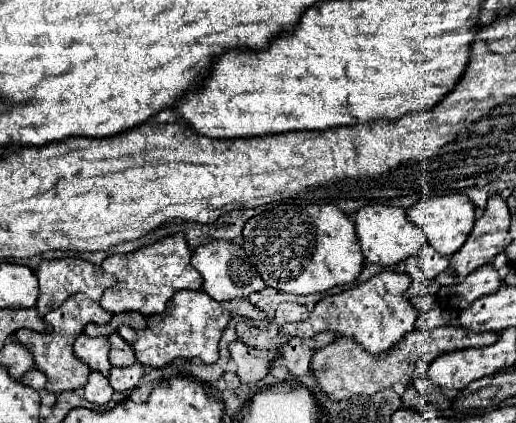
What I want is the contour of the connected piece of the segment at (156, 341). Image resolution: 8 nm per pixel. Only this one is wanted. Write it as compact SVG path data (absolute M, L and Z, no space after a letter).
M177 291L173 299L167 303L167 309L159 315L147 317L147 329L131 329L131 327L119 327L119 335L133 345L135 357L139 363L149 367L163 367L169 365L173 359L191 359L199 357L203 363L215 363L219 353L219 341L221 335L229 323L231 317L243 315L249 319L265 319L265 311L255 307L249 299L237 297L237 301L219 303L211 299L205 291Z

